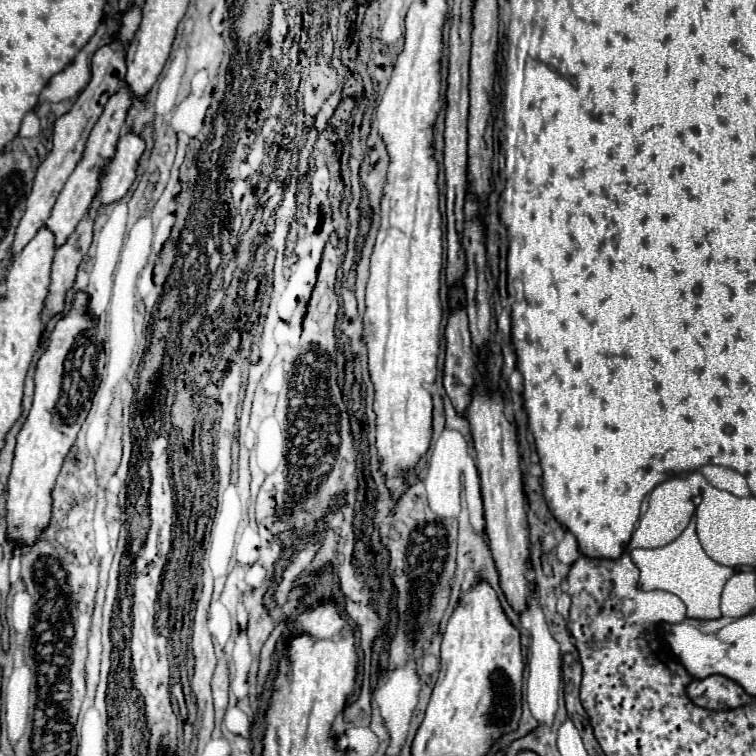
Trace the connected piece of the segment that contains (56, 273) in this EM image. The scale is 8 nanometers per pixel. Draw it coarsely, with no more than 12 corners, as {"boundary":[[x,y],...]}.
{"boundary":[[91,210],[55,252],[45,320],[61,314],[91,246]]}

